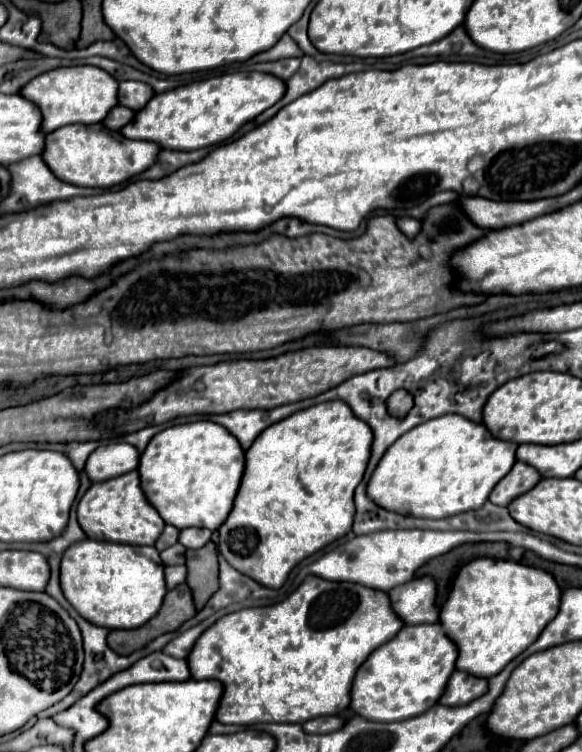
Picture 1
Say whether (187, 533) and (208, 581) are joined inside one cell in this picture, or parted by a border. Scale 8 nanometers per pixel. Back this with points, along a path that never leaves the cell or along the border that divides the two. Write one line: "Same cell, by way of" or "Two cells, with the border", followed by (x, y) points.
Two cells, with the border (187, 549), (198, 549), (204, 546), (204, 544), (207, 544), (209, 541), (211, 541)

